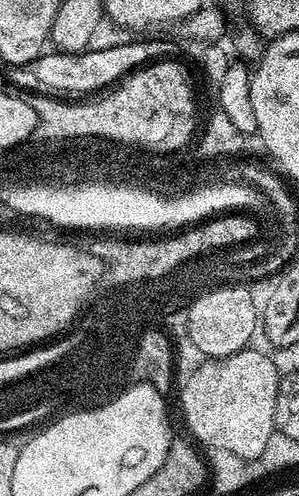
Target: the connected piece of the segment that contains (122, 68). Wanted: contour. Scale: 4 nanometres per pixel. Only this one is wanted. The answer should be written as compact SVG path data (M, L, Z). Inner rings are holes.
M132 41L129 45L112 45L109 49L92 47L82 53L45 51L27 65L26 73L29 73L33 83L41 85L40 89L44 91L51 91L56 95L66 95L64 93L92 95L97 92L95 89L107 90L129 73L151 62L162 61L172 56L172 45L168 41Z

